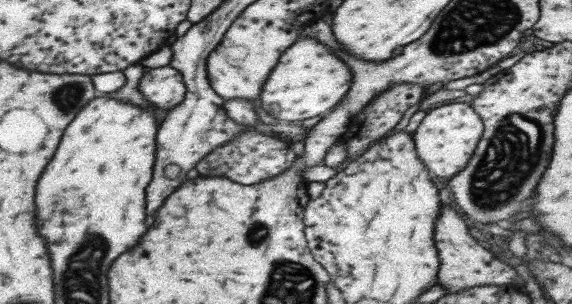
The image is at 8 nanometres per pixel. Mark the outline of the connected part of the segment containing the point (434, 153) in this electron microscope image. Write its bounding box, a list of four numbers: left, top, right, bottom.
[412,102,484,180]

